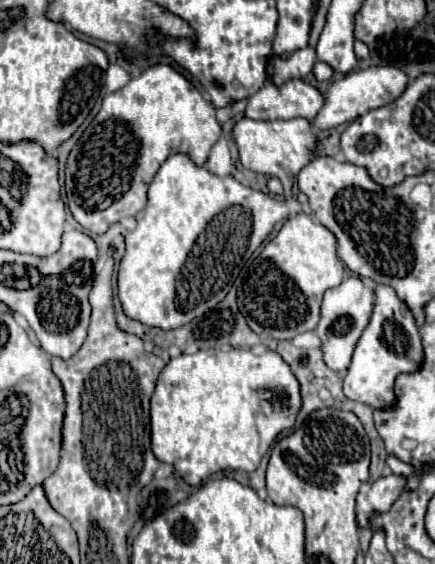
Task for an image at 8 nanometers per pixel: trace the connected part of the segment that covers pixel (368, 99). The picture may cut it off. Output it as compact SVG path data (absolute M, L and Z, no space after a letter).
M368 67L368 69L352 71L352 73L344 75L342 79L334 81L330 85L330 89L324 93L326 103L324 103L322 111L316 115L316 119L312 121L312 125L318 129L330 129L330 127L350 123L356 117L364 115L366 111L372 111L372 109L378 109L382 105L396 101L396 97L400 97L400 93L404 93L406 85L408 85L408 75L396 67Z

